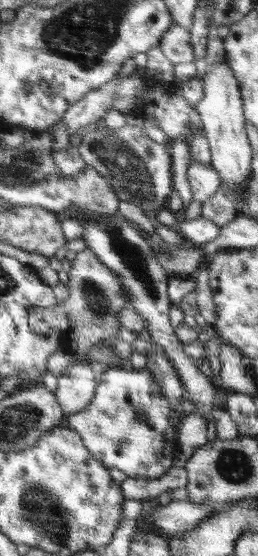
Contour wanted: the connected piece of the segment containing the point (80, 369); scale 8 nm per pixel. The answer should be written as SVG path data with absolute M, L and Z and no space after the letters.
M73 363L66 372L58 377L58 386L54 394L61 404L65 417L89 405L96 385L95 374L91 370L90 363Z

